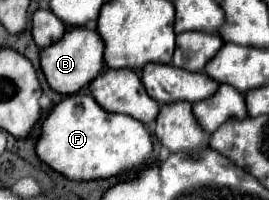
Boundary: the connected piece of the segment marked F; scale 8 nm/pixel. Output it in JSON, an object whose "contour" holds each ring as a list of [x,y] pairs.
{"contour":[[[76,93],[62,99],[48,113],[42,123],[42,135],[38,139],[36,153],[54,171],[74,181],[118,177],[156,161],[152,135],[144,123],[128,115],[106,113],[94,101],[94,97],[86,93]]]}

